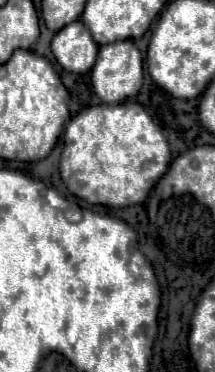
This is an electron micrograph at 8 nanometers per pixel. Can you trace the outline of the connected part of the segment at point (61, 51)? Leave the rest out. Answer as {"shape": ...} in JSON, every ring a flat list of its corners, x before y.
{"shape":[[76,20,68,24,68,28,62,28,54,34,52,52,64,70,86,74,96,62,98,44,92,40,88,28,80,20]]}

